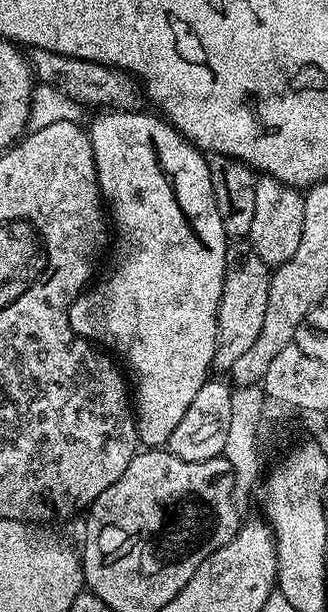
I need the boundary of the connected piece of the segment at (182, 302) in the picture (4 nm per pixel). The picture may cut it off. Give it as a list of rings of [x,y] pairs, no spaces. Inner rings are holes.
[[[134,110],[100,112],[93,117],[96,119],[93,120],[92,126],[87,127],[94,148],[94,164],[100,193],[110,207],[110,222],[114,227],[114,245],[111,247],[111,250],[113,249],[112,267],[109,268],[108,275],[100,283],[97,281],[91,288],[85,289],[84,293],[74,300],[74,304],[70,304],[68,319],[71,330],[80,338],[86,338],[93,344],[105,344],[104,342],[110,341],[111,338],[116,341],[117,352],[128,361],[129,368],[136,373],[134,417],[139,445],[144,448],[164,448],[167,447],[170,435],[174,433],[174,428],[178,425],[178,420],[182,420],[186,408],[190,408],[190,403],[198,393],[198,388],[202,388],[202,384],[209,377],[208,370],[213,369],[212,357],[216,351],[216,317],[222,296],[226,252],[230,240],[224,235],[222,216],[218,216],[218,204],[214,200],[214,188],[210,184],[208,158],[187,138],[182,137],[170,123],[164,121],[163,117],[157,116],[155,113],[152,113],[153,115],[148,113]]]

